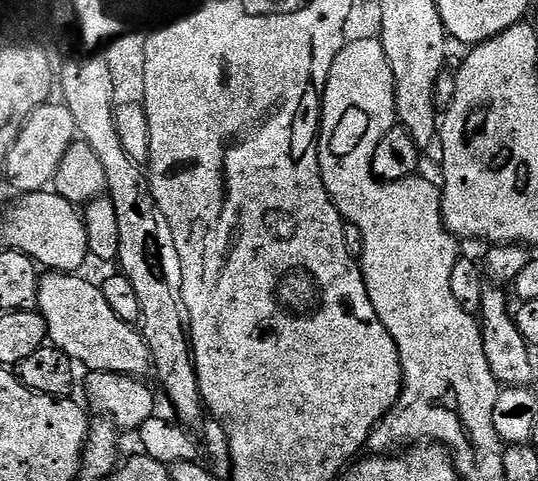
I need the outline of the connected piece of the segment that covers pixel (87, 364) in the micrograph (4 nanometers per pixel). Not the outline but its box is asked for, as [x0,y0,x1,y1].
[37,271,152,378]

